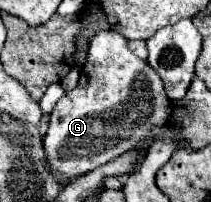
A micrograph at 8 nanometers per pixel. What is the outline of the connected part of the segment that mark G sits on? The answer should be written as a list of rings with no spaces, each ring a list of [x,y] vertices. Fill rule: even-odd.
[[[99,31],[89,43],[89,55],[85,67],[81,69],[79,85],[73,91],[67,91],[51,113],[49,131],[43,139],[49,169],[65,185],[75,177],[85,175],[107,161],[113,161],[117,155],[133,149],[147,131],[151,131],[153,127],[163,127],[167,123],[167,105],[169,99],[165,95],[161,77],[149,67],[147,61],[141,61],[129,51],[127,39],[117,31]]]

